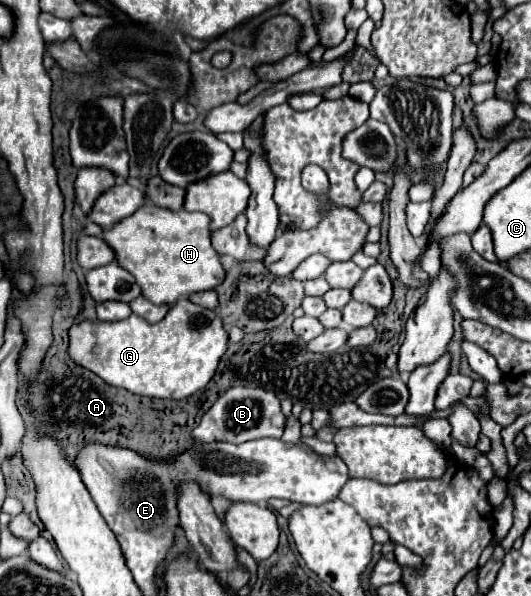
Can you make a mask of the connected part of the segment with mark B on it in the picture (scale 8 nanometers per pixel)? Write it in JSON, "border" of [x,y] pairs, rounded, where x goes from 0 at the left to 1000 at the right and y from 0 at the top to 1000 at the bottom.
{"border":[[[435,649],[401,676],[394,690],[379,700],[375,713],[360,723],[371,743],[397,743],[397,740],[431,740],[431,743],[458,743],[488,733],[529,733],[537,700],[529,696],[525,669],[514,656],[499,656],[492,649]]]}

